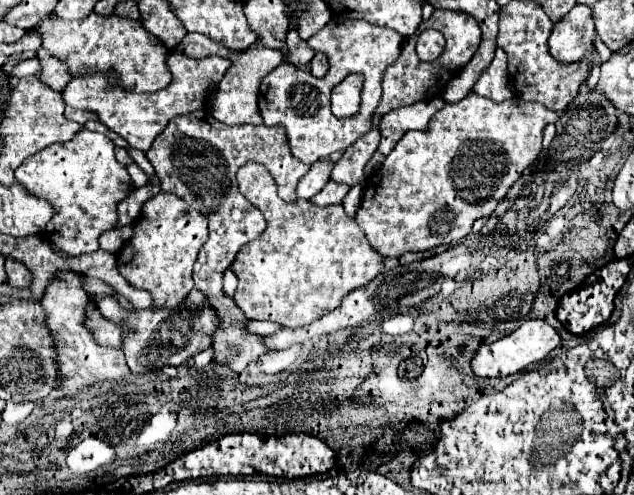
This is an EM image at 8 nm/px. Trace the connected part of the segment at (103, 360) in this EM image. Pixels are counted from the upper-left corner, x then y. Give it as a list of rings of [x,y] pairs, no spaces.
[[[73,271],[57,273],[41,299],[41,305],[47,311],[47,327],[55,335],[55,351],[57,351],[57,363],[61,373],[61,385],[59,389],[83,389],[93,385],[95,381],[123,381],[131,375],[125,355],[121,349],[113,347],[101,347],[93,341],[91,331],[85,327],[85,305],[89,301],[89,295],[81,289],[81,275]]]

